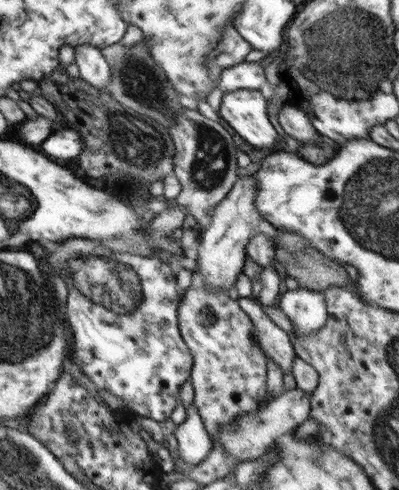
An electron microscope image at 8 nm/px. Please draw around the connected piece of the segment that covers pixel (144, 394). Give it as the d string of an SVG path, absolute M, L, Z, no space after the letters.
M68 238L64 242L50 242L48 246L48 262L50 262L50 270L56 270L62 274L62 278L68 284L68 306L66 306L66 316L68 316L68 324L70 326L71 336L71 354L72 361L76 362L80 369L88 376L88 379L94 383L94 387L99 390L105 390L108 394L113 394L121 398L121 402L130 411L130 415L134 417L150 418L156 420L160 424L170 421L170 416L176 403L179 400L179 391L181 386L191 376L193 365L193 356L188 346L182 338L178 326L177 311L179 310L179 295L176 282L176 275L169 263L162 261L159 256L140 256L138 254L128 254L128 252L112 252L108 248L104 248L100 241L96 239Z

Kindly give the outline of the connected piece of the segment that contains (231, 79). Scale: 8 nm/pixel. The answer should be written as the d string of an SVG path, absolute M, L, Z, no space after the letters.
M244 60L223 70L216 84L225 94L238 89L264 91L267 86L264 68L262 61L248 62Z

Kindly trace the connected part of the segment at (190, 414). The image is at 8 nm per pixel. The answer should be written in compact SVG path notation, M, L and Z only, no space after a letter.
M194 406L186 408L186 420L175 426L178 454L190 466L198 465L211 454L213 443Z

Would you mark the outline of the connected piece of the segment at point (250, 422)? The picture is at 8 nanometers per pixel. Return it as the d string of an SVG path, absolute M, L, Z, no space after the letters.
M299 389L285 391L284 394L267 402L260 410L246 413L236 423L224 426L219 438L226 451L238 461L258 459L263 457L270 443L275 439L284 434L294 432L298 426L311 418L310 412L311 403L306 393Z

